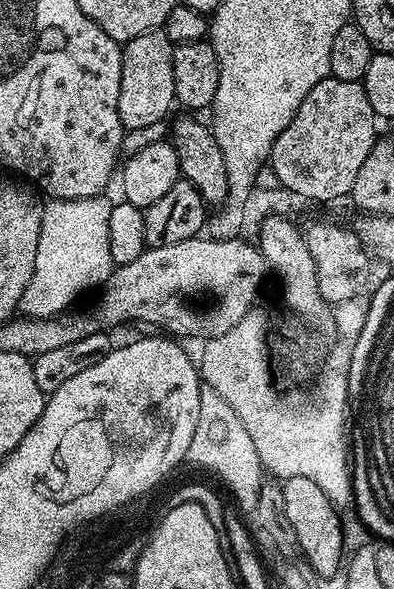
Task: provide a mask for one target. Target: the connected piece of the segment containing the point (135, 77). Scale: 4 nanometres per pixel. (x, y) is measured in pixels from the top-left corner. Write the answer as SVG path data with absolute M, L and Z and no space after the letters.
M156 29L141 33L141 37L133 37L122 44L123 60L121 61L121 93L117 96L117 113L121 113L121 121L127 131L145 129L145 125L157 125L164 122L171 107L176 106L175 86L173 85L173 53L176 44L172 43L166 30Z

